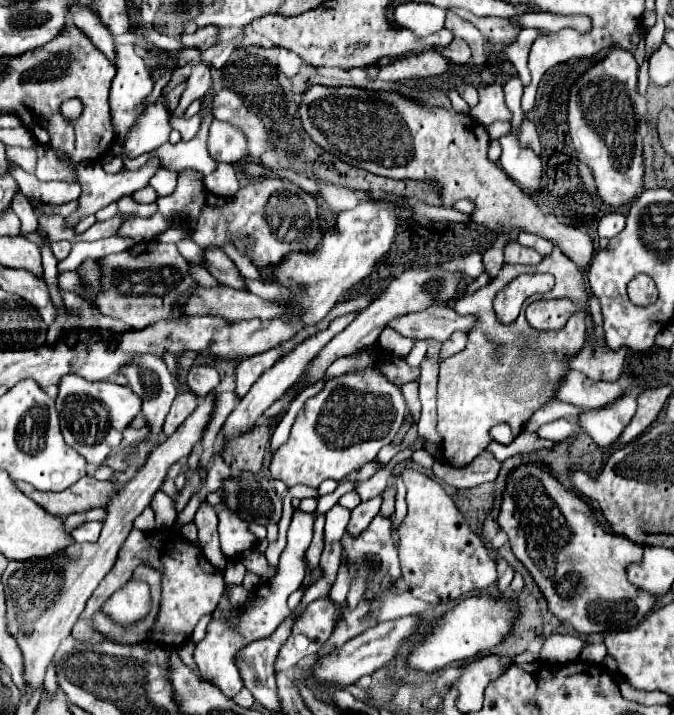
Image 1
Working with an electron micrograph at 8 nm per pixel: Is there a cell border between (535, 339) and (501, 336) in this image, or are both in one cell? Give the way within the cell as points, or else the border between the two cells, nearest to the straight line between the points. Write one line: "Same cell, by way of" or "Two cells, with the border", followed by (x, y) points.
Same cell, by way of (518, 338)

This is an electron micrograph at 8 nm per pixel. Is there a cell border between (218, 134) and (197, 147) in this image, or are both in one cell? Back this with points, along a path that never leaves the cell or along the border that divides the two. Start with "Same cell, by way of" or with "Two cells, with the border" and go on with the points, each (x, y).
Two cells, with the border (215, 121), (211, 122), (211, 127), (209, 128), (208, 150), (209, 154), (216, 161)

